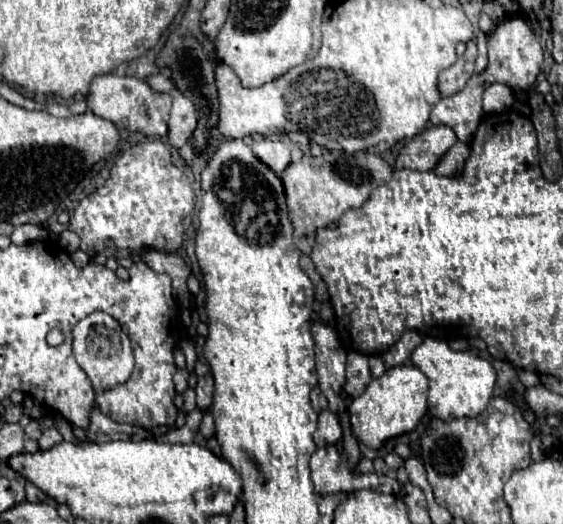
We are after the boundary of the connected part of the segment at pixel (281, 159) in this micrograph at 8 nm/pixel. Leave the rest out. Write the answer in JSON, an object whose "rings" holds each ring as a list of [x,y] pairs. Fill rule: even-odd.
{"rings":[[[258,139],[252,143],[254,155],[270,167],[274,173],[282,173],[286,165],[290,163],[290,147],[282,141],[272,141],[272,139]]]}

